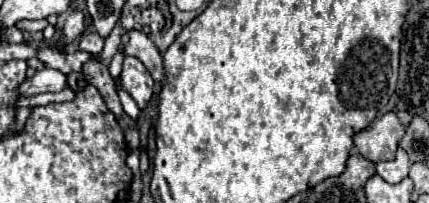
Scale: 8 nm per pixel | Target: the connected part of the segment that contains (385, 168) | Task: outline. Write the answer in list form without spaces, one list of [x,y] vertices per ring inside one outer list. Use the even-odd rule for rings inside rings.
[[[399,146],[393,160],[381,160],[381,162],[377,162],[377,174],[383,180],[387,180],[387,182],[397,184],[397,182],[401,182],[409,174],[409,166],[411,166],[409,158],[407,158],[405,150],[401,150],[401,146]]]

